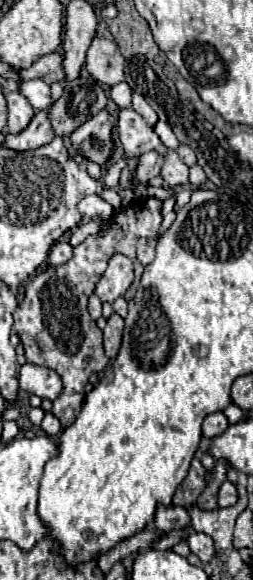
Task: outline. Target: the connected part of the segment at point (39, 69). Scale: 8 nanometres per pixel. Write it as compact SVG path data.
M46 54L38 62L34 62L28 70L20 72L20 80L44 80L46 84L52 82L62 82L64 72L62 72L62 56L60 54Z

